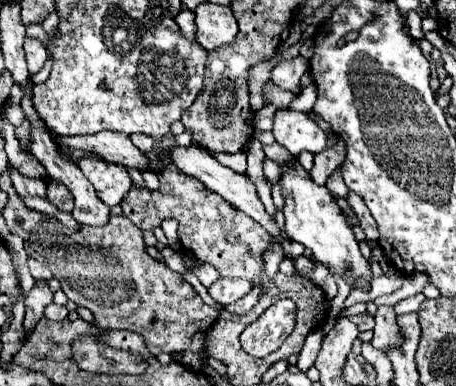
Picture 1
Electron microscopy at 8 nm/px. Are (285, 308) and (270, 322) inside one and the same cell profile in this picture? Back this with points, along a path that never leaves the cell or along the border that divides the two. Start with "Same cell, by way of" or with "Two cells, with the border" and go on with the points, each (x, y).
Same cell, by way of (278, 316)

